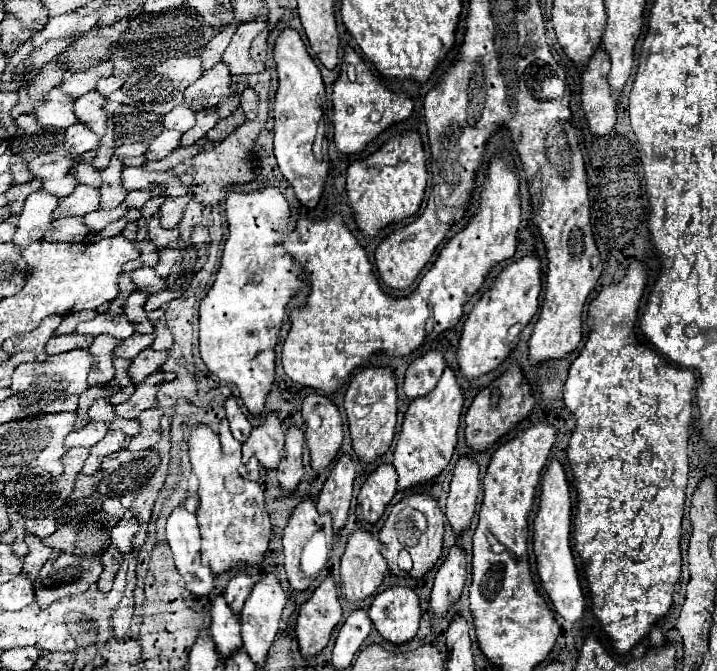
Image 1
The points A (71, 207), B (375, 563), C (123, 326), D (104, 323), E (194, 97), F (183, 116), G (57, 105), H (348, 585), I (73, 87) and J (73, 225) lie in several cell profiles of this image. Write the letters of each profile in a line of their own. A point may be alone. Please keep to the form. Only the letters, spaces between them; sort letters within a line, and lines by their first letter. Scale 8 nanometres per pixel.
A
B H
C D
E
F
G
I
J

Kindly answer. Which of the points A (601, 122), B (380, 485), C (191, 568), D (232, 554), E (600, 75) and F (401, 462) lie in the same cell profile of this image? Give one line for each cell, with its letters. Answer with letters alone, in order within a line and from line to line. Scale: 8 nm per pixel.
A E
B
C
D
F

